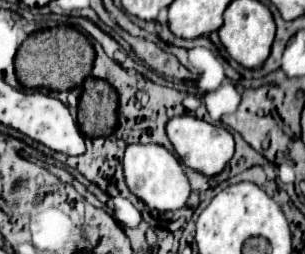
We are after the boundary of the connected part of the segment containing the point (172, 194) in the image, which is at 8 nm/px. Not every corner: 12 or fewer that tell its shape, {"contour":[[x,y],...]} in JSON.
{"contour":[[159,144],[127,146],[129,190],[153,210],[189,200],[181,162]]}

